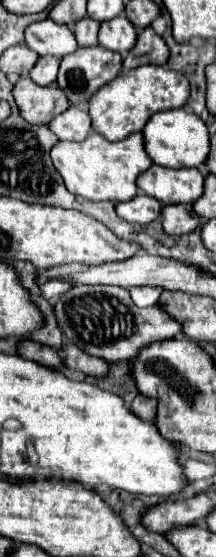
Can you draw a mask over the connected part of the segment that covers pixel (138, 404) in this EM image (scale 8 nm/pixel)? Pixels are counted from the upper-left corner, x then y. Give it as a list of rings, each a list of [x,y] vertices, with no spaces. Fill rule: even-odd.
[[[139,394],[139,396],[133,400],[131,410],[133,410],[139,418],[143,418],[143,420],[155,420],[155,416],[157,416],[157,400]]]

